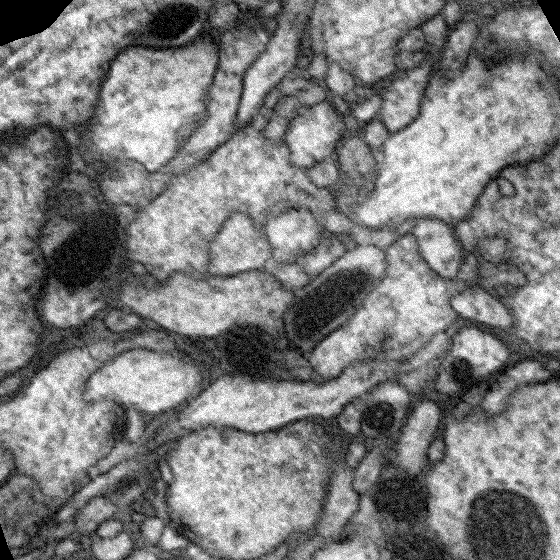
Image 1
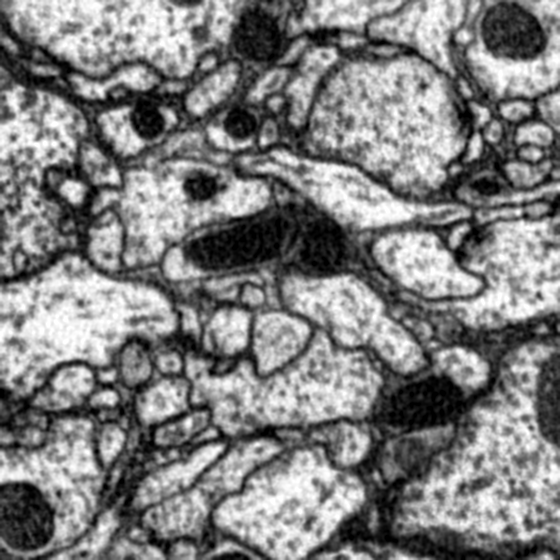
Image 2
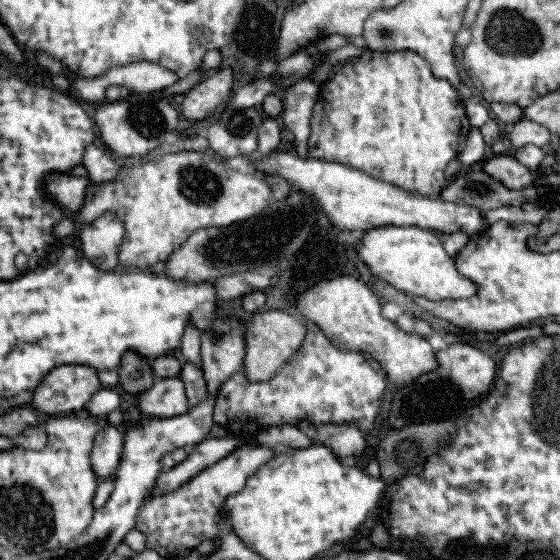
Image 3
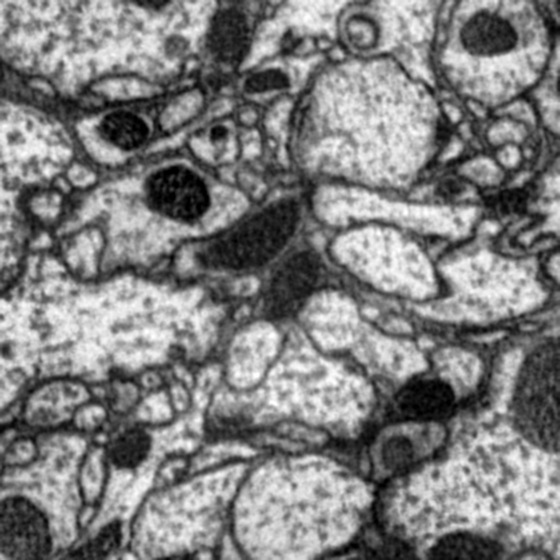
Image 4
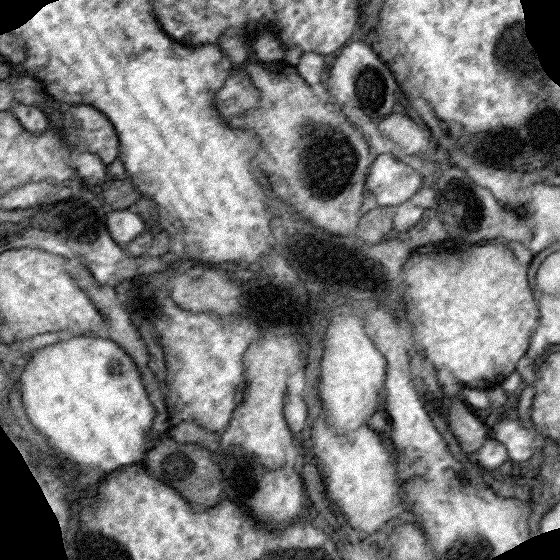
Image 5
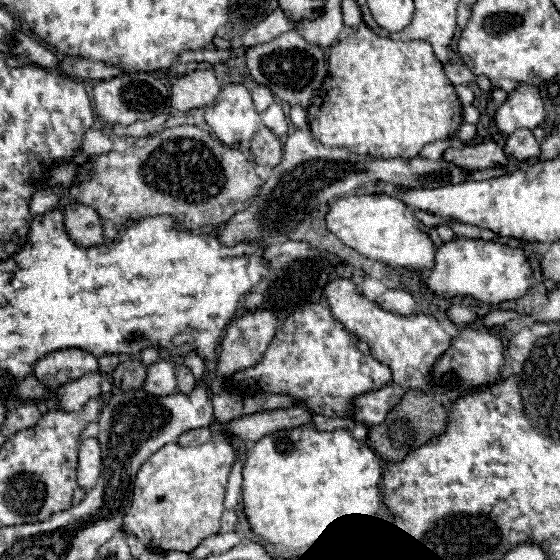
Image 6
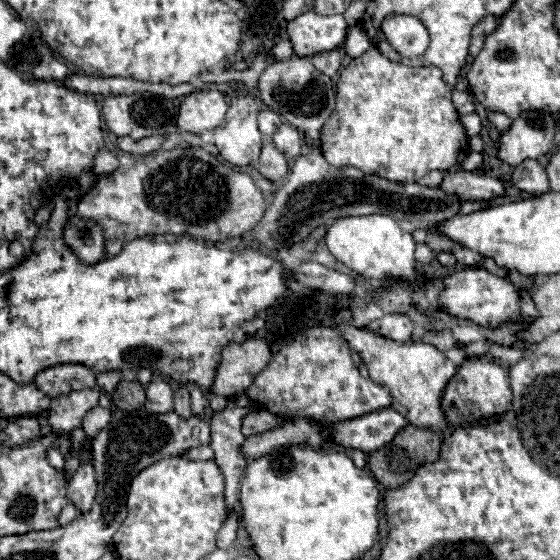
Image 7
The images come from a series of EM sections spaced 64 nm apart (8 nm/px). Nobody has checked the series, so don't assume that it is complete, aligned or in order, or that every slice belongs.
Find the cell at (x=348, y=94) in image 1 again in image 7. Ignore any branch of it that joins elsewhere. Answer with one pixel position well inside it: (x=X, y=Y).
(x=82, y=489)

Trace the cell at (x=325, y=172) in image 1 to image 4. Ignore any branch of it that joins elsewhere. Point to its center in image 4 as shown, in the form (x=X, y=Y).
(x=150, y=380)

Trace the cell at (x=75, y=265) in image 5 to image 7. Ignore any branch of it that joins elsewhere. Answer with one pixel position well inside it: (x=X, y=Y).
(x=204, y=453)

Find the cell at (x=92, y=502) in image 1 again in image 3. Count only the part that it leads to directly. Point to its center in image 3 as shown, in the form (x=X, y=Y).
(x=508, y=171)

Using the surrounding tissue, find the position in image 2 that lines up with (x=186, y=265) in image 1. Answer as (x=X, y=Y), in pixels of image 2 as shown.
(x=336, y=347)

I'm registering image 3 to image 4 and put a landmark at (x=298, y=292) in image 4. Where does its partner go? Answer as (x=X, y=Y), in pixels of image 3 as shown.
(x=313, y=287)

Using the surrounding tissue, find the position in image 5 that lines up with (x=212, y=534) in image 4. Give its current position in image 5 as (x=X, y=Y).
(x=31, y=328)

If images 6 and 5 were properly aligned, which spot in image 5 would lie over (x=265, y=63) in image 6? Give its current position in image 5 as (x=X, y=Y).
(x=453, y=186)

